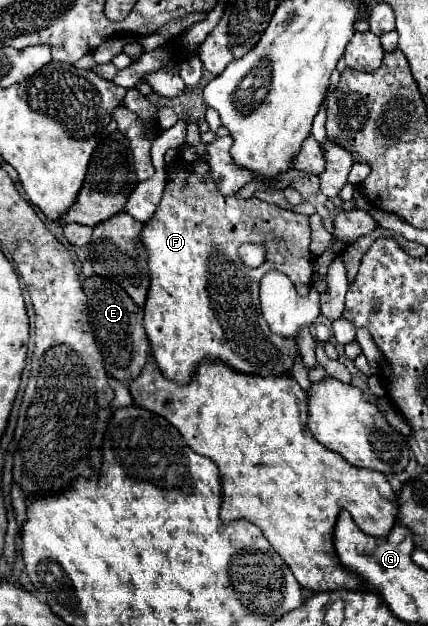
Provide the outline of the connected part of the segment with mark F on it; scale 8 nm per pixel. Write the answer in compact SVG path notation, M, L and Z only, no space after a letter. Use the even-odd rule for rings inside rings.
M180 163L176 165L174 169L170 169L170 177L166 179L166 187L164 187L164 195L162 195L162 201L156 209L156 213L152 215L152 219L148 223L144 223L142 227L142 243L144 243L144 249L148 251L148 271L150 271L150 289L148 289L148 297L146 297L146 303L144 303L144 327L146 327L146 333L148 333L148 339L150 339L150 347L152 347L152 353L156 357L156 363L158 367L162 369L162 373L172 379L172 381L178 381L178 383L186 383L194 371L194 367L204 359L204 357L214 357L214 359L222 359L224 363L228 363L232 369L236 371L244 371L244 373L254 373L254 375L282 375L282 373L290 373L292 369L292 361L294 361L294 355L296 355L296 345L292 343L292 339L284 339L284 337L278 337L274 335L262 313L260 313L260 301L258 301L258 287L260 287L260 279L270 271L270 269L276 269L276 271L282 271L284 275L288 275L288 279L294 283L296 291L300 297L308 295L310 293L310 279L312 279L312 261L310 261L310 225L308 225L308 217L306 215L300 215L296 211L288 211L288 209L282 209L278 205L270 205L270 203L264 203L256 197L250 197L250 199L240 199L238 195L220 195L220 191L216 191L216 185L214 185L214 179L212 175L208 177L202 177L194 171L194 165L192 163ZM242 243L256 243L256 245L262 245L266 249L266 259L260 267L244 267L244 263L240 263L240 255L238 255L238 249Z

